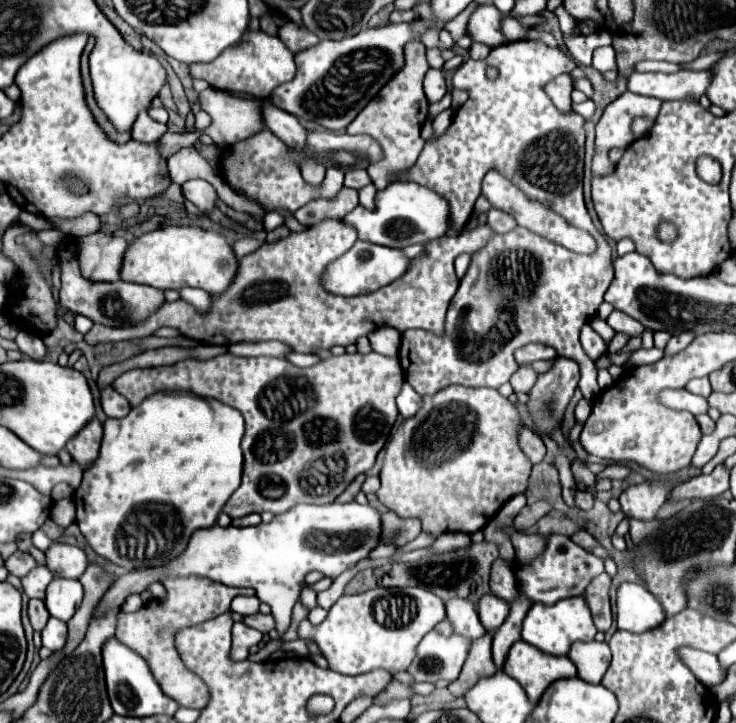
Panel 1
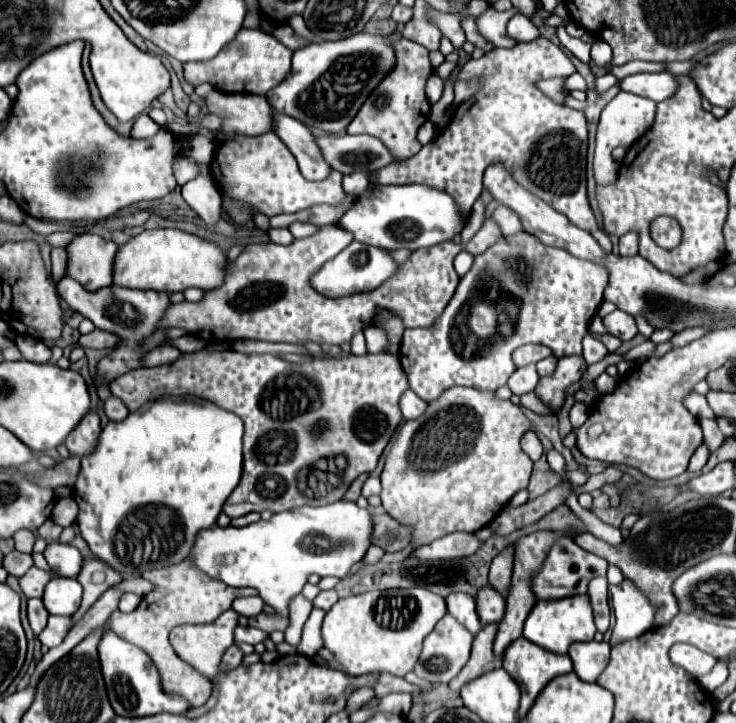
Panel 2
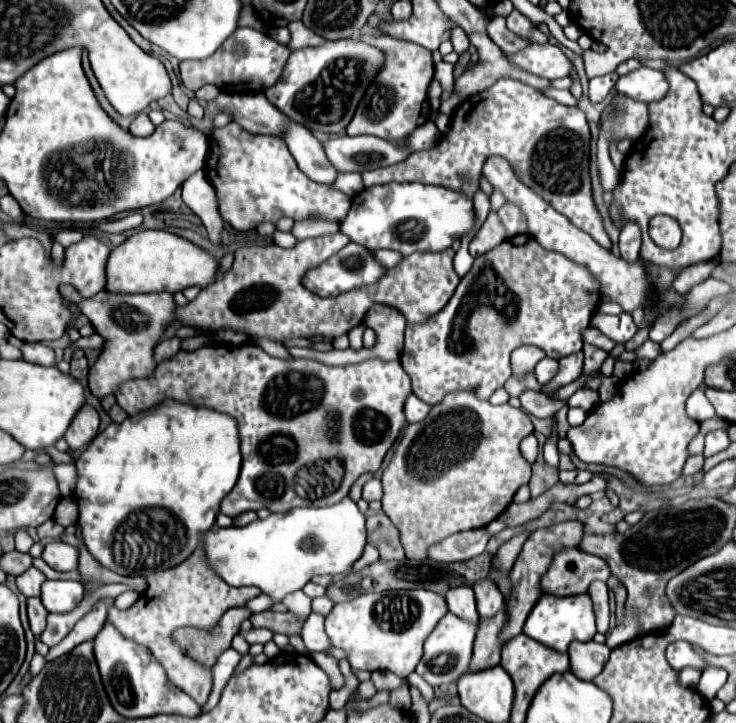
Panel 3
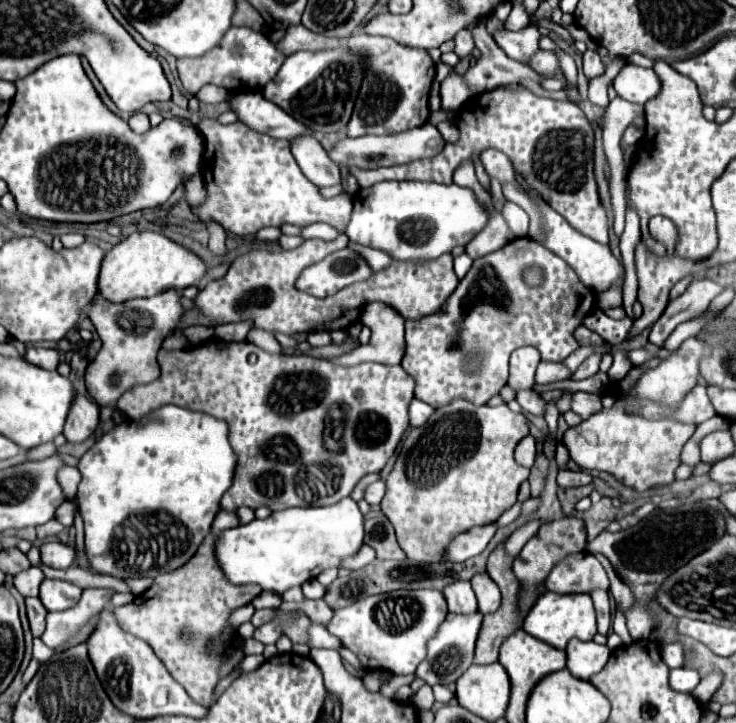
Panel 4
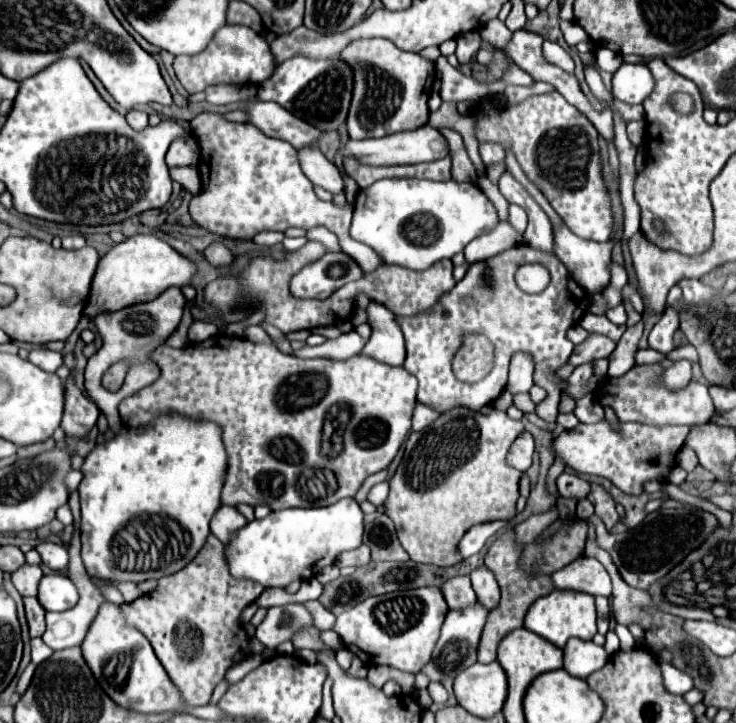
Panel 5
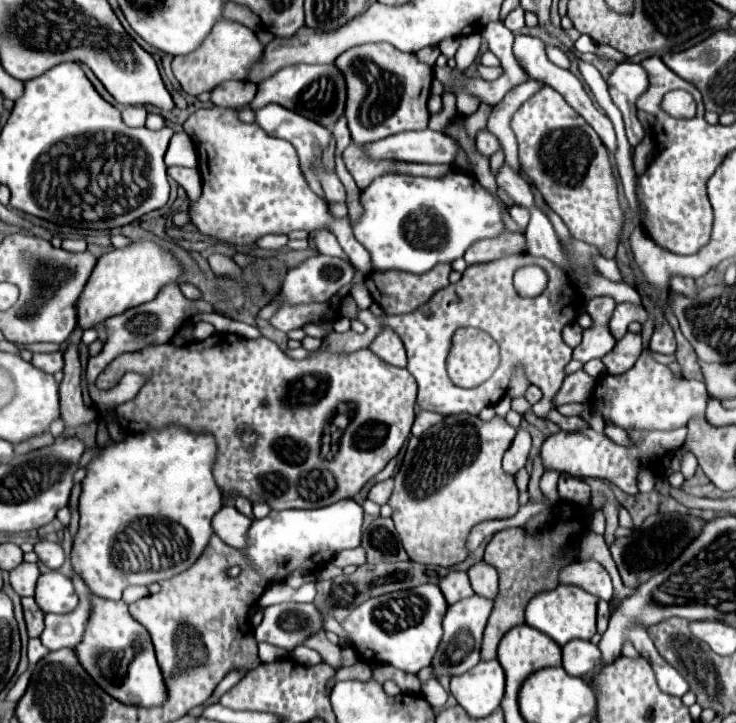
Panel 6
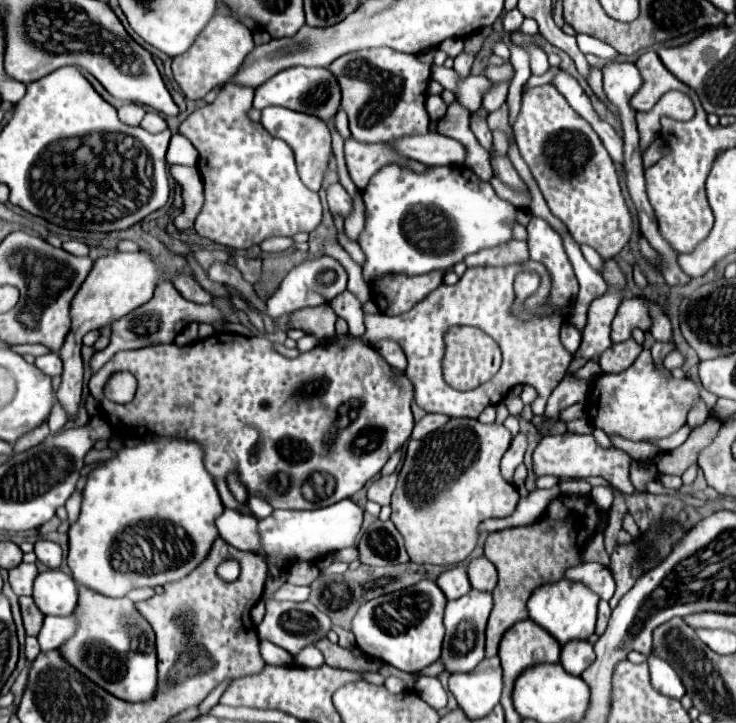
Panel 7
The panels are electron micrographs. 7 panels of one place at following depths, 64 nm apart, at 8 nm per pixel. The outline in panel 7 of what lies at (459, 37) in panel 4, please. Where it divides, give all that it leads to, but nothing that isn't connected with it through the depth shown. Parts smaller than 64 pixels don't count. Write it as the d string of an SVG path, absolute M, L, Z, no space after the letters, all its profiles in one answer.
M458 54L454 58L454 70L460 78L466 78L470 74L470 68L472 68L472 62L474 62L474 56L468 56L468 54Z

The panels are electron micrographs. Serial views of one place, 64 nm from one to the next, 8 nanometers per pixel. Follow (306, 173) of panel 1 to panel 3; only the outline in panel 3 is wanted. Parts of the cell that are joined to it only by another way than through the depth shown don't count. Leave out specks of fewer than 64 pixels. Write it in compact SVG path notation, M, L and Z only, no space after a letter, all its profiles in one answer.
M290 122L284 134L284 140L294 156L298 168L318 184L332 184L338 176L336 168L332 168L330 160L324 154L322 144L314 138L314 134L302 124Z

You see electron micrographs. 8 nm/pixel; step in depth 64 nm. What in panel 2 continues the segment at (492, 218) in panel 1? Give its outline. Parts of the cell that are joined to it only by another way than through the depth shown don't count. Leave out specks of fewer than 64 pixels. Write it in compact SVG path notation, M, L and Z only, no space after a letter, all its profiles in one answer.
M498 206L496 212L492 214L492 218L498 222L500 230L504 236L510 236L510 234L516 234L522 230L522 224L520 224L520 218L516 216L516 212L512 212L510 208L504 208L504 206Z

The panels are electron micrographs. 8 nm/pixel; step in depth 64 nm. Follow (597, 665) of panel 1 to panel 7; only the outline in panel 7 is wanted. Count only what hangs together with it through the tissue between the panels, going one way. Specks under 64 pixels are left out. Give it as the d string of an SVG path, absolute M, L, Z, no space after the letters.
M570 640L568 644L562 646L562 654L560 654L560 662L564 670L574 676L580 676L594 662L594 658L596 658L594 648L586 640Z

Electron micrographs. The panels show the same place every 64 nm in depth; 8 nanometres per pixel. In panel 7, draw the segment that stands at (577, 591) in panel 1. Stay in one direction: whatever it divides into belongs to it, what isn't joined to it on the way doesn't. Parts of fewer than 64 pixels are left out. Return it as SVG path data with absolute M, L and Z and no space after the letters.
M584 562L580 566L574 566L566 572L566 578L568 580L574 580L574 582L582 582L586 584L588 588L592 588L602 600L610 600L612 594L614 594L614 578L612 578L612 572L598 564L598 562Z

